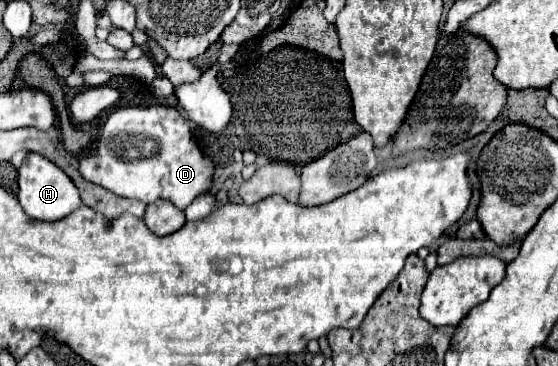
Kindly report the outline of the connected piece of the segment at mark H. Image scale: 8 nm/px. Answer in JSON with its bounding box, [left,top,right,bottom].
[18,153,82,221]

